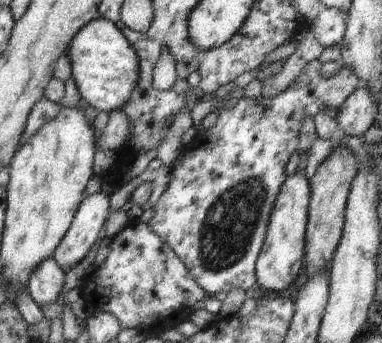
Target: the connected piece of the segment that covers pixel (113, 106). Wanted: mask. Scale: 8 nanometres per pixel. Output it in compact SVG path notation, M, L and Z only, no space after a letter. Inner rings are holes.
M101 16L89 21L70 40L67 54L72 66L72 76L79 94L98 112L111 113L129 100L138 79L138 58L120 28Z

